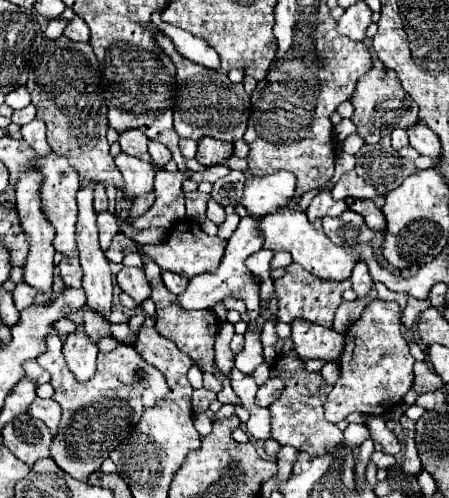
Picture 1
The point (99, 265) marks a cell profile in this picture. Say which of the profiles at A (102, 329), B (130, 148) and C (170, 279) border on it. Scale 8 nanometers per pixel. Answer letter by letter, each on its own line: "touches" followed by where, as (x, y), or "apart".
A: touches (97, 310)
B: apart
C: apart

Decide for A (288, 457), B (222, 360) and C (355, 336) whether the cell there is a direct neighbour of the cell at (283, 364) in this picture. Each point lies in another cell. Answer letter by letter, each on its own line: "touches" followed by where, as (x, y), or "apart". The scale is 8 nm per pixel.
A: touches (290, 446)
B: apart
C: touches (323, 408)

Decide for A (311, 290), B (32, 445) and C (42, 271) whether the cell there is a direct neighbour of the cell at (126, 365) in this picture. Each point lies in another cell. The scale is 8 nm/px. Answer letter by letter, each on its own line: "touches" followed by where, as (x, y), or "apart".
A: apart
B: touches (50, 445)
C: apart

